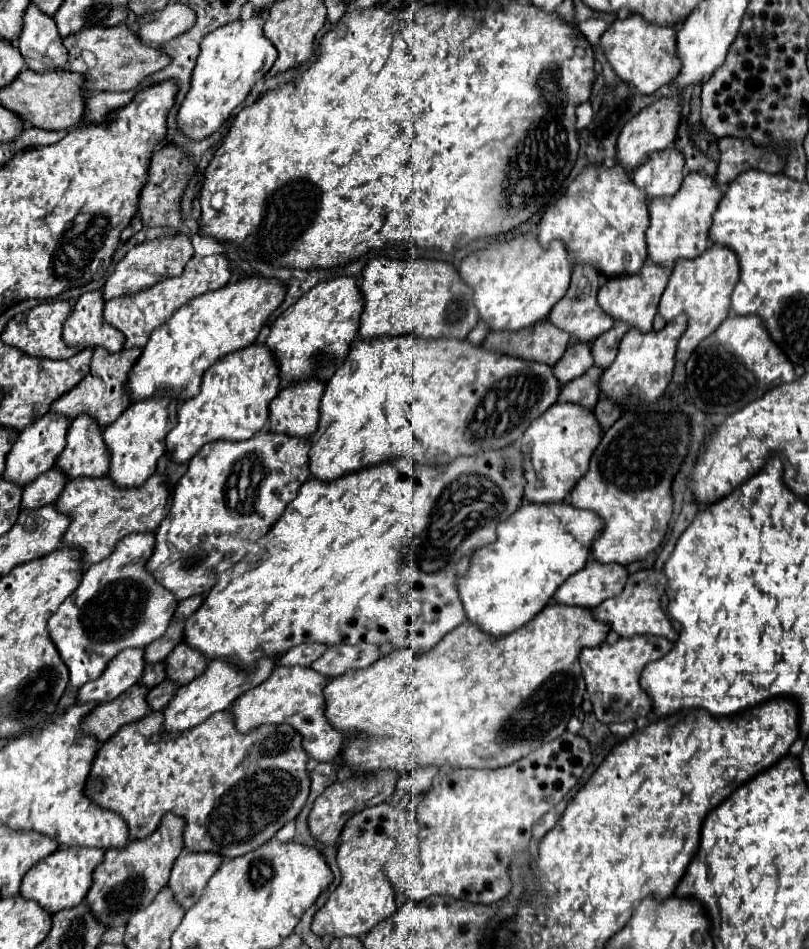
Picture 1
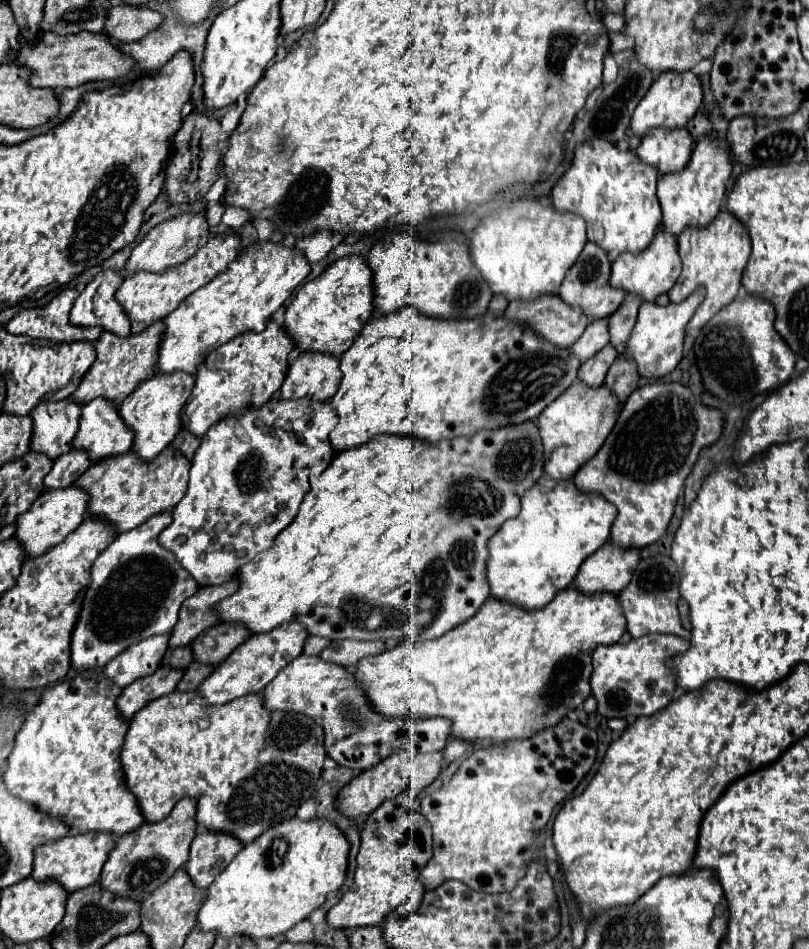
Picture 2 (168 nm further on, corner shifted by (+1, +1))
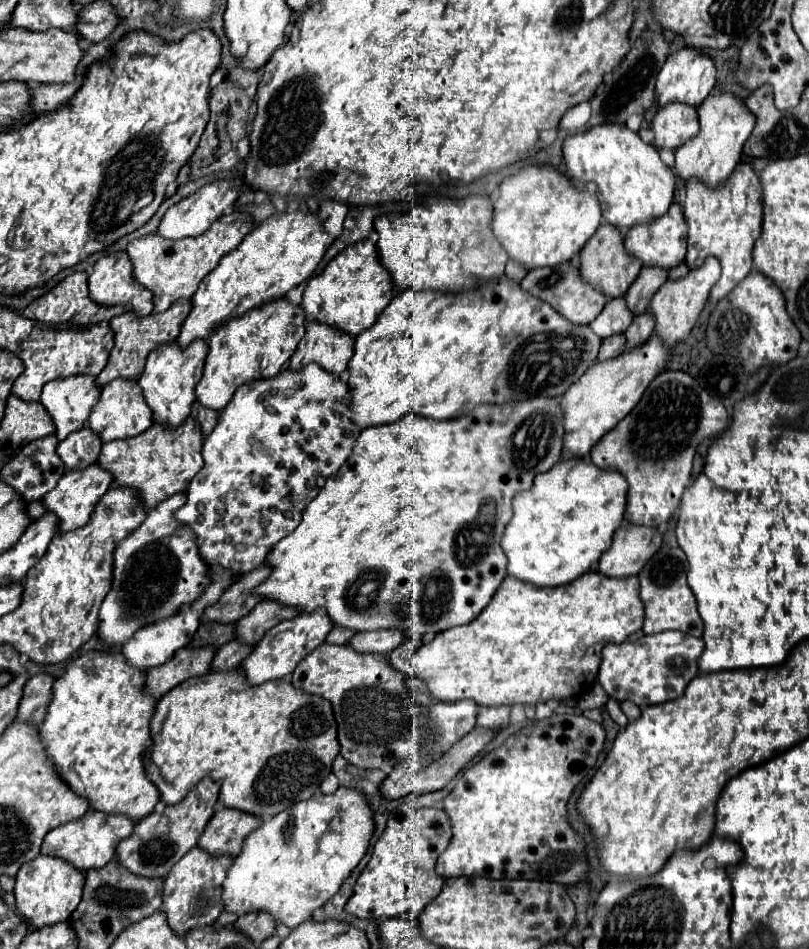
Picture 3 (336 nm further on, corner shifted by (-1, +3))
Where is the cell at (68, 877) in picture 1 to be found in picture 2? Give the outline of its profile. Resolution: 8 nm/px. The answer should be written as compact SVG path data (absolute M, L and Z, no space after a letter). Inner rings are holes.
M69 833L67 837L59 841L49 841L35 849L35 861L33 861L33 877L37 881L45 879L57 879L69 893L93 885L101 869L109 857L109 851L115 847L111 833Z

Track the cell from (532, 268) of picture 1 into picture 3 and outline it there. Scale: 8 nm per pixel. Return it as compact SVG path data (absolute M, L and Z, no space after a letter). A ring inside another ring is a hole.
M529 165L521 169L517 175L503 179L499 195L493 201L493 235L509 259L525 267L525 271L571 261L599 225L601 211L599 203L595 203L595 195L575 191L557 167Z

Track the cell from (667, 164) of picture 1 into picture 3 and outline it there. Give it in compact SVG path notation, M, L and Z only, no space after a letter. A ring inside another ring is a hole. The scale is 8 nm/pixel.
M671 103L667 111L657 111L653 123L653 147L655 149L671 149L675 151L683 143L687 143L691 137L697 135L699 131L699 121L697 121L697 109L687 107L683 103Z

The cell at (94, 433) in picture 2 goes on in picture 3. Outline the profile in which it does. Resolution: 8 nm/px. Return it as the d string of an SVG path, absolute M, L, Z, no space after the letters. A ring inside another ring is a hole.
M117 379L117 381L111 381L107 387L103 387L99 401L89 415L89 429L93 433L97 433L103 443L135 437L135 435L147 431L151 425L153 425L151 409L147 407L147 403L143 403L143 395L139 395L135 381L127 383L127 379Z

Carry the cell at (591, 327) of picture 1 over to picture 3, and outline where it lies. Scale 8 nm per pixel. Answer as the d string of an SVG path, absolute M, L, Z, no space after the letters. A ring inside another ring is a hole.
M601 225L595 235L585 243L583 251L579 253L579 261L577 261L581 279L585 283L589 283L595 291L603 293L607 299L617 299L617 297L625 297L627 289L631 287L631 283L637 279L641 267L639 263L631 263L631 259L627 259L627 255L623 255L623 237L619 231L615 231L615 227L607 227Z

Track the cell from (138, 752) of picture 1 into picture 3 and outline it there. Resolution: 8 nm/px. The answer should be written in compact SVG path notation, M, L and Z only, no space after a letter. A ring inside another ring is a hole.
M231 669L231 671L219 671L219 673L207 673L201 677L193 677L187 679L183 683L179 683L177 687L173 687L167 695L163 695L155 707L155 713L151 717L151 749L145 751L143 755L143 765L147 767L145 773L147 777L153 781L153 785L159 789L161 795L161 803L163 805L175 805L179 803L201 779L209 777L213 781L223 781L223 807L229 809L237 809L237 811L245 811L251 813L259 819L267 819L267 817L275 817L277 813L291 809L295 803L313 797L313 793L317 791L319 783L331 773L331 763L333 759L339 755L339 743L337 743L337 723L331 711L331 705L325 699L307 695L299 689L295 689L291 685L289 679L277 679L275 683L263 683L263 687L247 687L247 683L243 683L243 679L239 679L239 671Z

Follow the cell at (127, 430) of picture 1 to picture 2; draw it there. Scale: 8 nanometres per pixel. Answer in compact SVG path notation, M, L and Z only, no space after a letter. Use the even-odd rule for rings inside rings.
M155 371L155 375L149 377L149 381L137 385L137 389L119 405L119 413L123 421L135 433L133 451L139 457L143 457L145 461L151 461L175 439L181 427L181 409L185 407L185 401L189 399L193 385L195 385L195 379L189 377L189 373L171 373L169 377L165 377L163 373Z

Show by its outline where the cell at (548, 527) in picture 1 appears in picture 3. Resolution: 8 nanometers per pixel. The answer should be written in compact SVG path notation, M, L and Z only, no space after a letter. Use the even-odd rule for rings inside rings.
M587 457L561 459L549 471L539 473L533 489L521 491L513 499L515 513L501 539L509 561L507 575L535 587L557 587L589 571L623 523L625 495L623 475L599 471Z

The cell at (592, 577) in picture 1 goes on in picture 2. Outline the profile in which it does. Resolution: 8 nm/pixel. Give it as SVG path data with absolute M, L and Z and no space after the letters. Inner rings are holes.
M603 545L593 553L579 569L575 585L579 591L615 591L619 593L629 585L633 569L641 559L641 549L613 549L613 545Z

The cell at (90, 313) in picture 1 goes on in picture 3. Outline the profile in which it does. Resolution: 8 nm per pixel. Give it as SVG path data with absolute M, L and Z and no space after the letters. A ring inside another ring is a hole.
M125 251L105 255L93 265L89 273L89 295L103 307L131 307L137 317L151 313L151 291L143 291L131 279L131 263L127 263Z

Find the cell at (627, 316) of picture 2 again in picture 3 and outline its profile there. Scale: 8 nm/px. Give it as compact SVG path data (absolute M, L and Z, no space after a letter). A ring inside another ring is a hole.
M641 271L635 283L629 287L625 301L631 313L637 317L643 311L647 311L647 303L651 301L651 295L659 291L659 287L667 281L667 271Z

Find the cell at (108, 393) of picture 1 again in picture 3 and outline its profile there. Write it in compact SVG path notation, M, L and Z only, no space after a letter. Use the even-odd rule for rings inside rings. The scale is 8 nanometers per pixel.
M183 299L183 301L175 303L175 307L171 307L171 311L163 311L163 315L147 315L143 319L135 319L135 315L131 315L131 311L127 311L123 315L111 319L109 327L115 333L115 345L111 349L105 369L95 377L95 383L99 387L103 387L119 377L121 379L137 379L139 371L143 371L143 363L147 361L147 355L151 351L159 349L161 345L175 341L175 337L179 335L179 327L181 327L183 319L187 317L189 309L191 309L191 303Z

